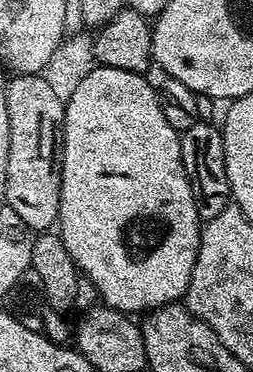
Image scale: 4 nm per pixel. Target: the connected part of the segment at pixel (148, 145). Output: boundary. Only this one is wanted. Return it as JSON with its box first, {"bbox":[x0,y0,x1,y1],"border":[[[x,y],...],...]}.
{"bbox":[58,64,202,315],"border":[[[97,64],[96,68],[90,71],[90,75],[86,75],[86,79],[82,79],[82,83],[78,83],[78,87],[74,87],[74,95],[70,95],[70,99],[64,107],[64,154],[60,164],[62,183],[60,184],[58,232],[62,243],[66,243],[66,251],[70,251],[70,259],[74,259],[77,269],[83,276],[88,277],[97,288],[99,300],[112,309],[117,309],[119,313],[129,315],[147,314],[163,305],[179,302],[187,294],[188,284],[196,266],[202,228],[202,222],[194,203],[194,191],[190,191],[186,167],[182,163],[180,133],[174,127],[170,127],[166,115],[162,115],[156,86],[151,80],[148,82],[148,79],[142,73],[122,71],[118,67]]]}

